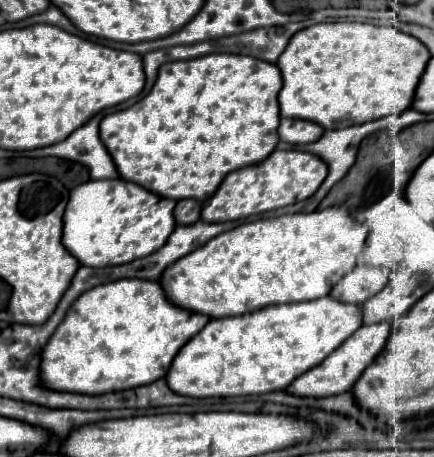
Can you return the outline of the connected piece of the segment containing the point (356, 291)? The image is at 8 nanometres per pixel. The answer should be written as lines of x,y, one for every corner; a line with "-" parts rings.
358,265
354,271
350,271
346,277
340,279
340,283
332,289
332,297
362,305
366,299
374,297
374,293
386,287
386,283
388,283
386,269

